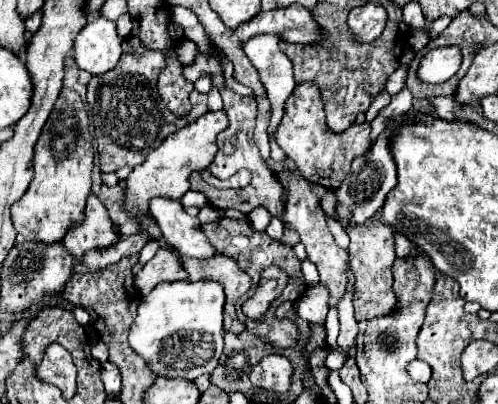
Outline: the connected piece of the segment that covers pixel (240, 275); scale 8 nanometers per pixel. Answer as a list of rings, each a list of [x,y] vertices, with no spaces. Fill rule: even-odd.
[[[220,252],[212,260],[188,260],[180,256],[184,270],[188,272],[188,280],[192,282],[208,282],[214,280],[222,284],[226,292],[226,310],[224,310],[224,330],[240,334],[246,326],[236,318],[236,302],[250,292],[252,278],[240,270],[240,266],[232,260],[222,256]]]

